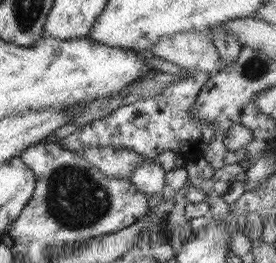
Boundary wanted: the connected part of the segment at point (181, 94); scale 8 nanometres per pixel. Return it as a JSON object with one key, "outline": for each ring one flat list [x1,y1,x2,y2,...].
{"outline":[[196,70,189,78,178,78,164,86,158,95,124,104,110,115,87,123,80,131,59,139,58,143,66,150,80,153,86,148,110,147,134,151,147,159,154,159,164,151,178,153,187,159,201,157,213,141,214,129,210,125,196,123,190,117,190,110,210,77,208,72]]}

